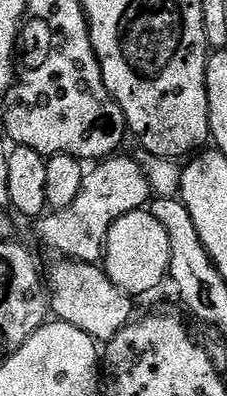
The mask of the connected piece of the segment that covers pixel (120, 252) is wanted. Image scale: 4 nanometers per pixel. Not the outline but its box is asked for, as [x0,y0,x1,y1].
[101,209,170,296]

